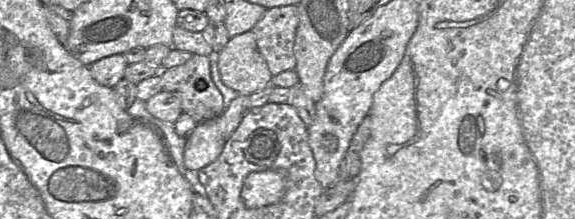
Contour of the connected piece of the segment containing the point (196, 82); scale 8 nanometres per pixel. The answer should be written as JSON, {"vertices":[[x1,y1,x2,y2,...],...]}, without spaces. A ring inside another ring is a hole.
{"vertices":[[193,54,186,63,169,69,162,69,162,89,175,94,181,100,183,113,190,115,198,124,220,116,224,109,223,96,211,77,208,56]]}

